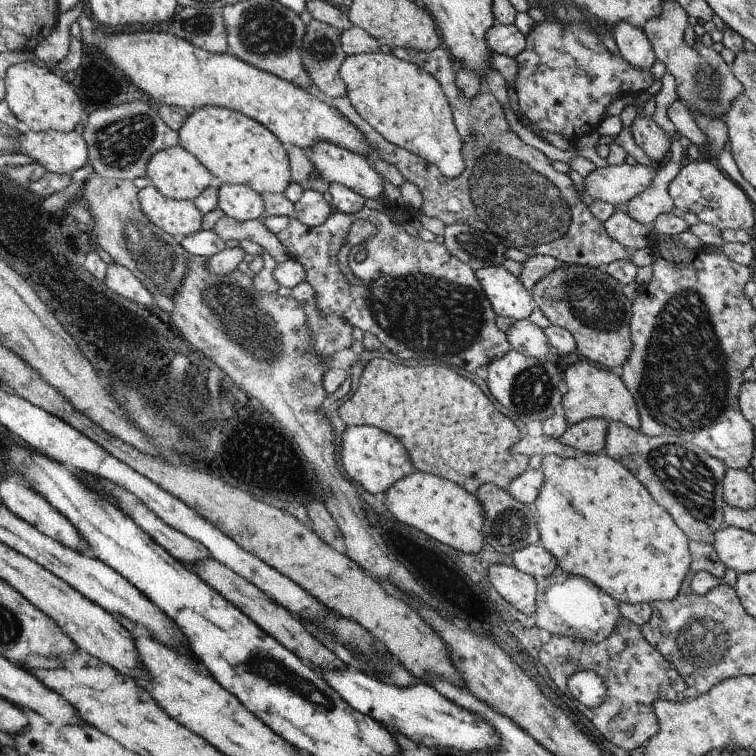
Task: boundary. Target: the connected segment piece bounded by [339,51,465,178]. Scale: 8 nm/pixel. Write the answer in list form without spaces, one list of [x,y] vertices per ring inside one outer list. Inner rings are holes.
[[[381,51],[347,55],[339,73],[356,112],[378,134],[434,163],[445,177],[460,176],[465,167],[463,138],[456,128],[449,100],[433,75],[413,62]]]

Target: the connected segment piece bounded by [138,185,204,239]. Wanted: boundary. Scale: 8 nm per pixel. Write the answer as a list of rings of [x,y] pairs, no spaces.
[[[148,185],[138,193],[141,209],[158,228],[180,239],[202,230],[203,211],[193,201],[168,198]]]

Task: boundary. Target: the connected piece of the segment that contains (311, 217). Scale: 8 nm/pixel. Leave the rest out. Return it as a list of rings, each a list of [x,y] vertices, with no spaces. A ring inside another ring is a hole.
[[[308,189],[296,202],[294,216],[305,225],[315,227],[323,225],[333,213],[330,204],[319,191]]]

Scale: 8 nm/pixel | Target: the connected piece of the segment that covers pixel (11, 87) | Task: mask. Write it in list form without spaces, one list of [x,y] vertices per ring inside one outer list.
[[[24,61],[7,68],[5,77],[5,101],[12,114],[22,121],[30,131],[60,131],[69,133],[74,131],[80,122],[84,108],[74,92],[74,88],[64,82],[58,72],[51,71],[44,66],[37,66]]]

